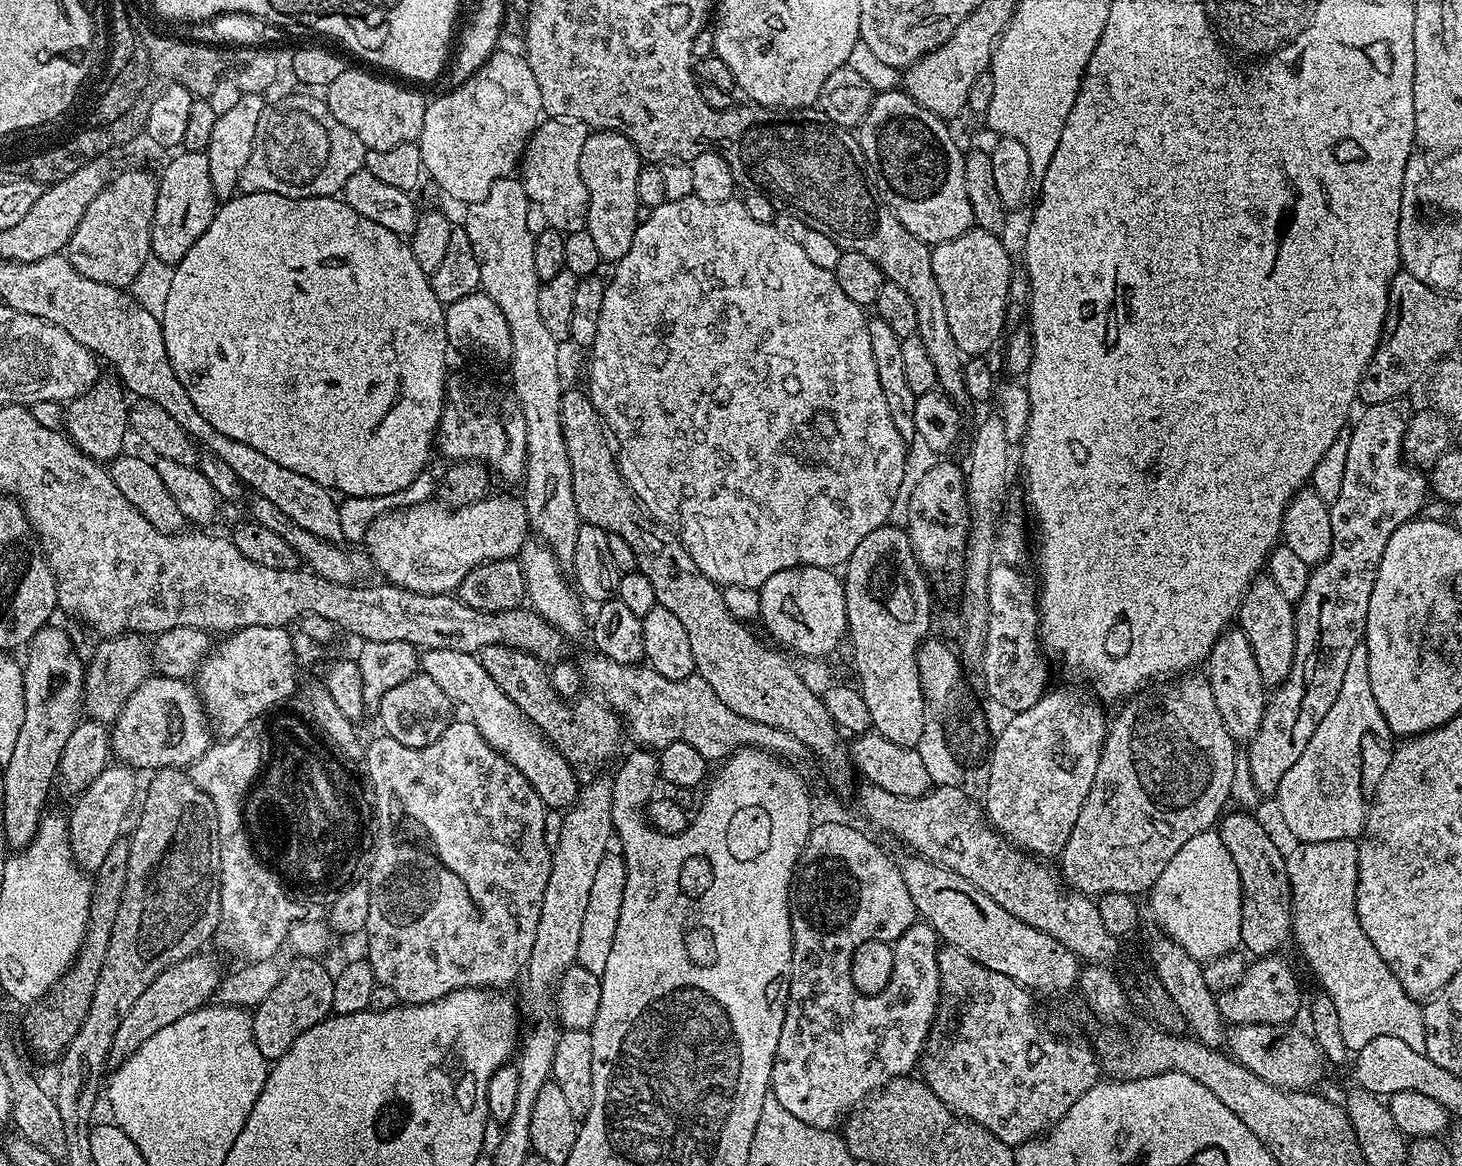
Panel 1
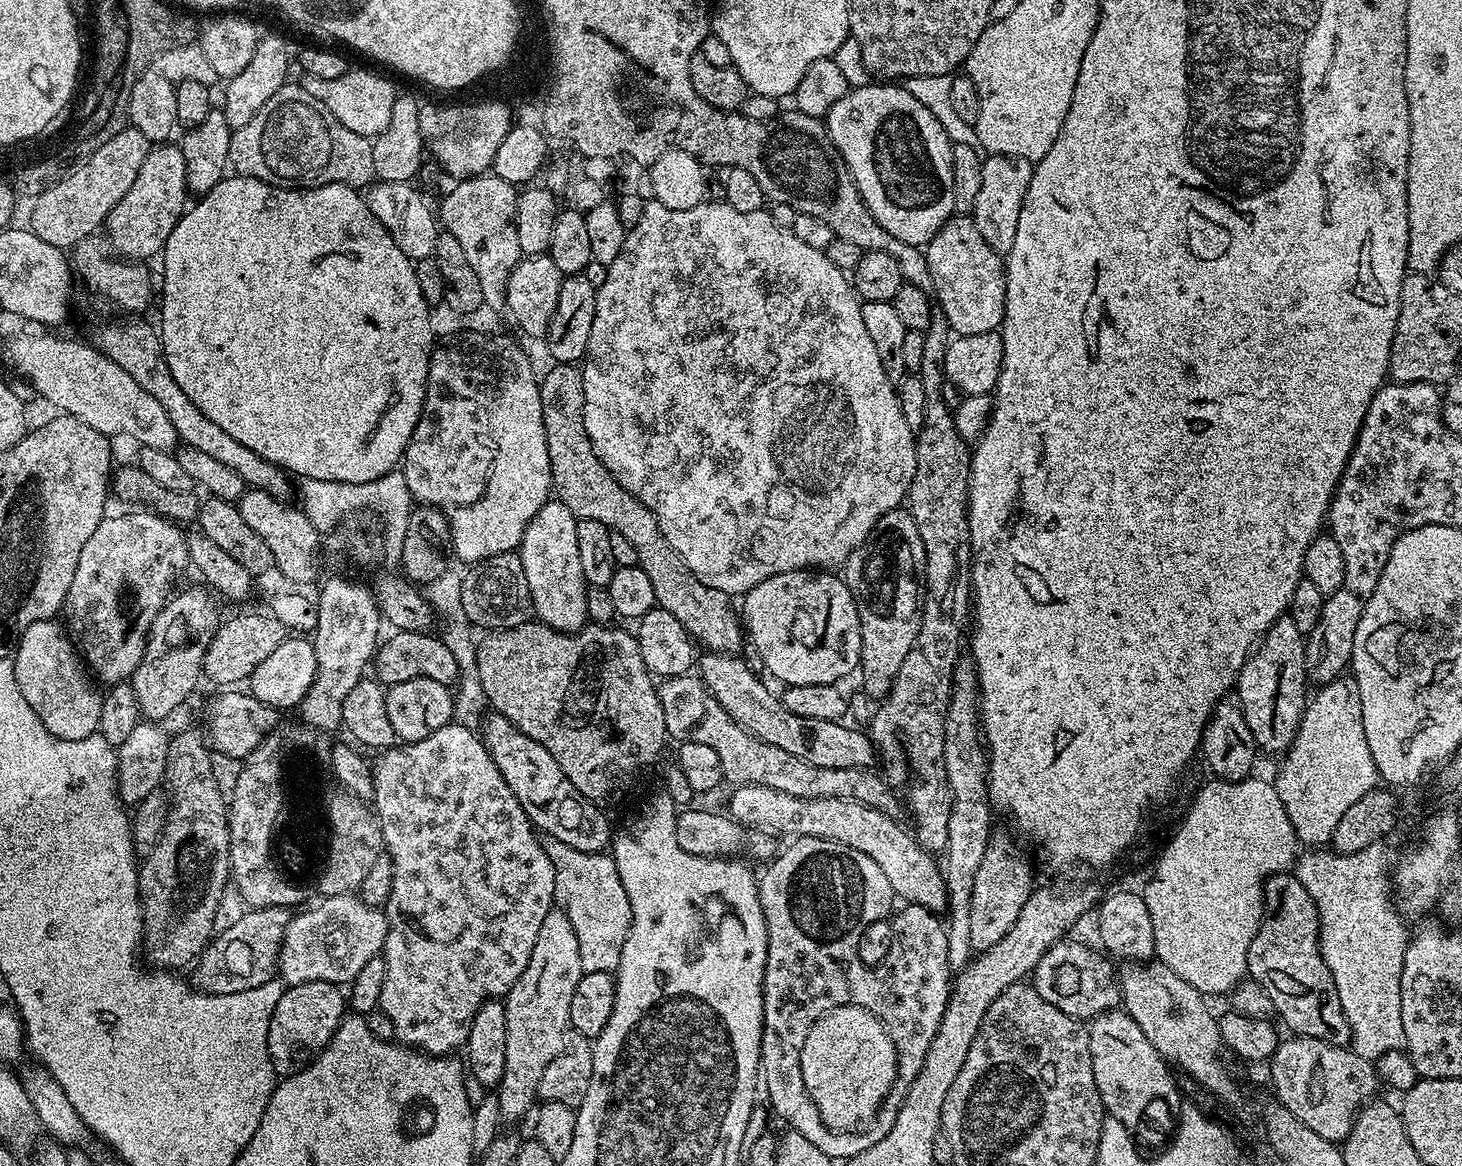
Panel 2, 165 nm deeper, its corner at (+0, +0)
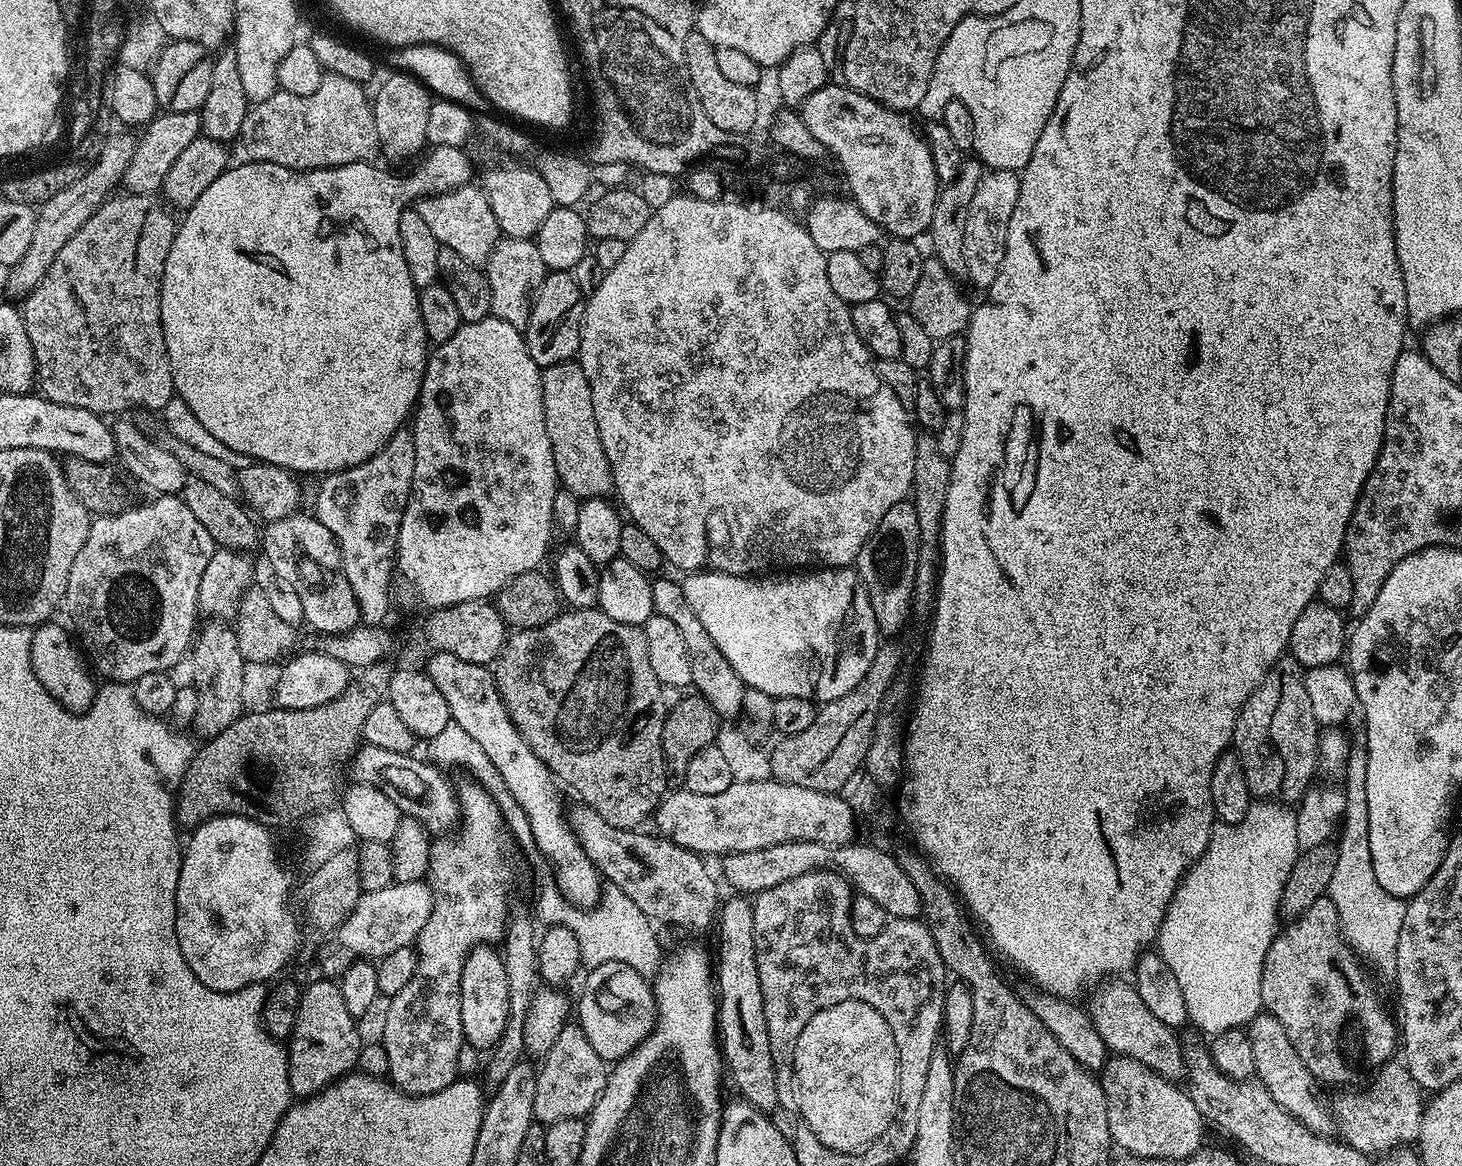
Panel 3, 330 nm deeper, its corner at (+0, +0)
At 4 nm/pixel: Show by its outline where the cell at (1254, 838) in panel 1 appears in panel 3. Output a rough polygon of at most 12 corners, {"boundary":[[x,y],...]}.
{"boundary":[[1327,894],[1277,931],[1262,1005],[1321,1085],[1398,1052]]}

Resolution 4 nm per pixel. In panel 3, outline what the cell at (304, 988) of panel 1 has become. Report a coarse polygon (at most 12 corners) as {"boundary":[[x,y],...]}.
{"boundary":[[339,983],[300,993],[287,1037],[293,1097],[349,1075],[362,1047]]}

